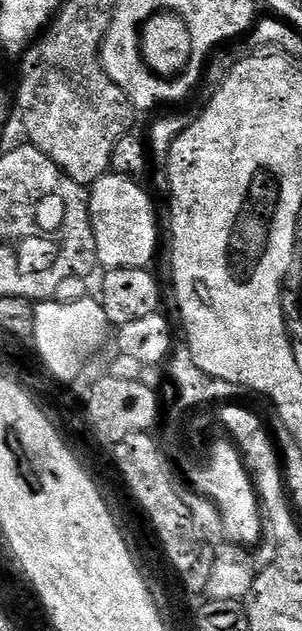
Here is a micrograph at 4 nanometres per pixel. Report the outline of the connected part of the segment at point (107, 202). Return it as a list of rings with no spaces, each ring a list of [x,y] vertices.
[[[106,174],[90,186],[88,209],[96,242],[96,262],[101,269],[148,268],[156,256],[156,212],[141,185],[124,176]]]

